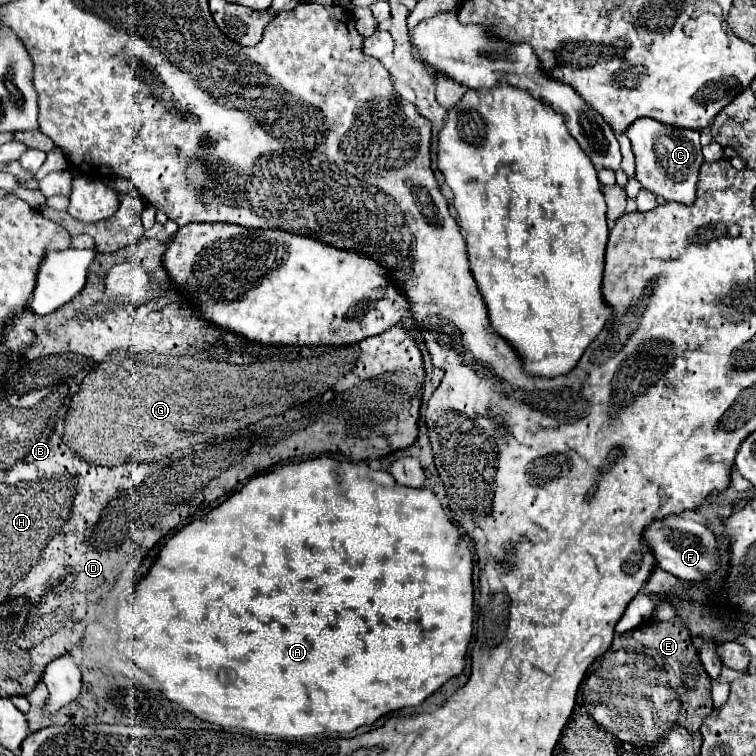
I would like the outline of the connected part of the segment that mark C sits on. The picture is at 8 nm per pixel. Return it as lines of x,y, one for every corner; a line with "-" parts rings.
639,118
625,132
631,140
635,164
637,164
637,180
641,186
663,200
675,200
681,204
691,204
695,198
695,188
699,180
699,168
703,164
699,130
685,130
661,124
651,118

